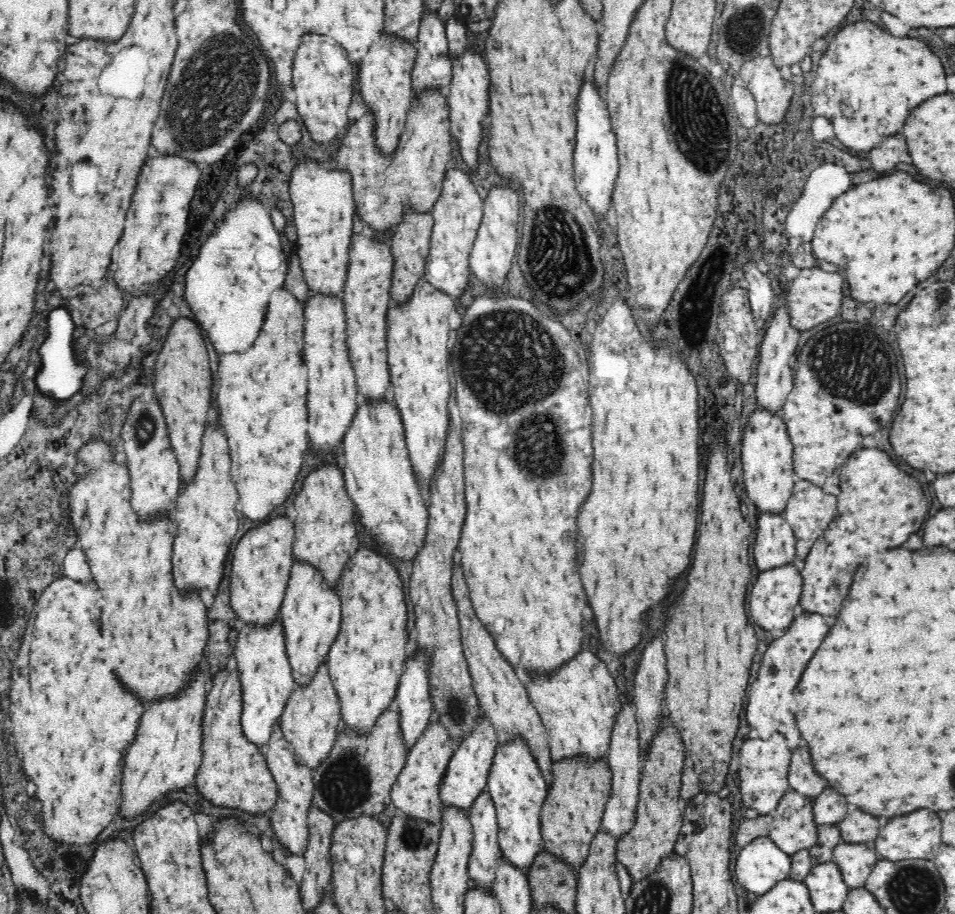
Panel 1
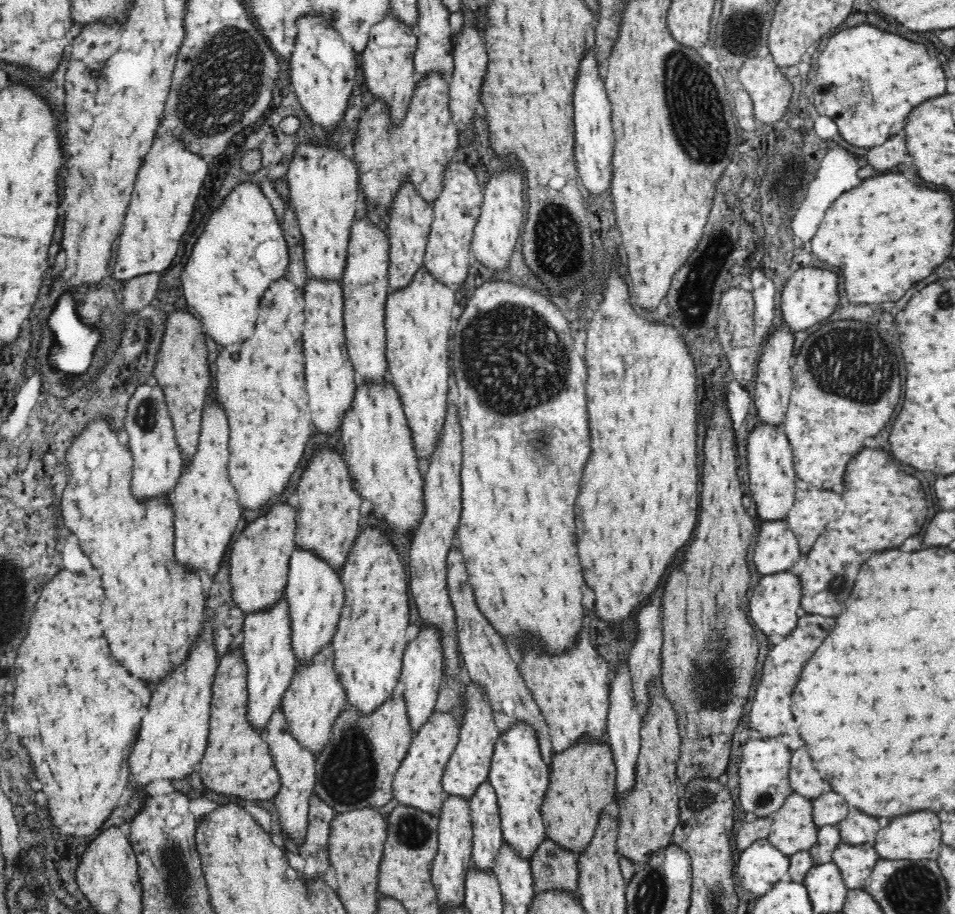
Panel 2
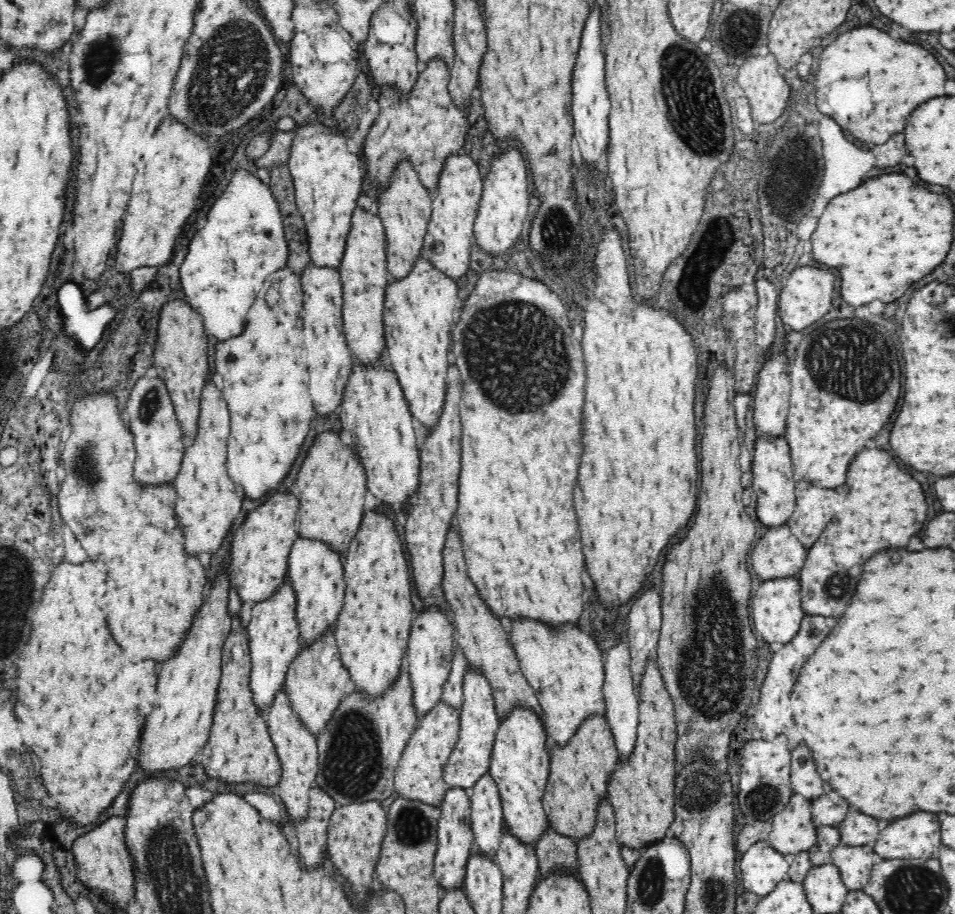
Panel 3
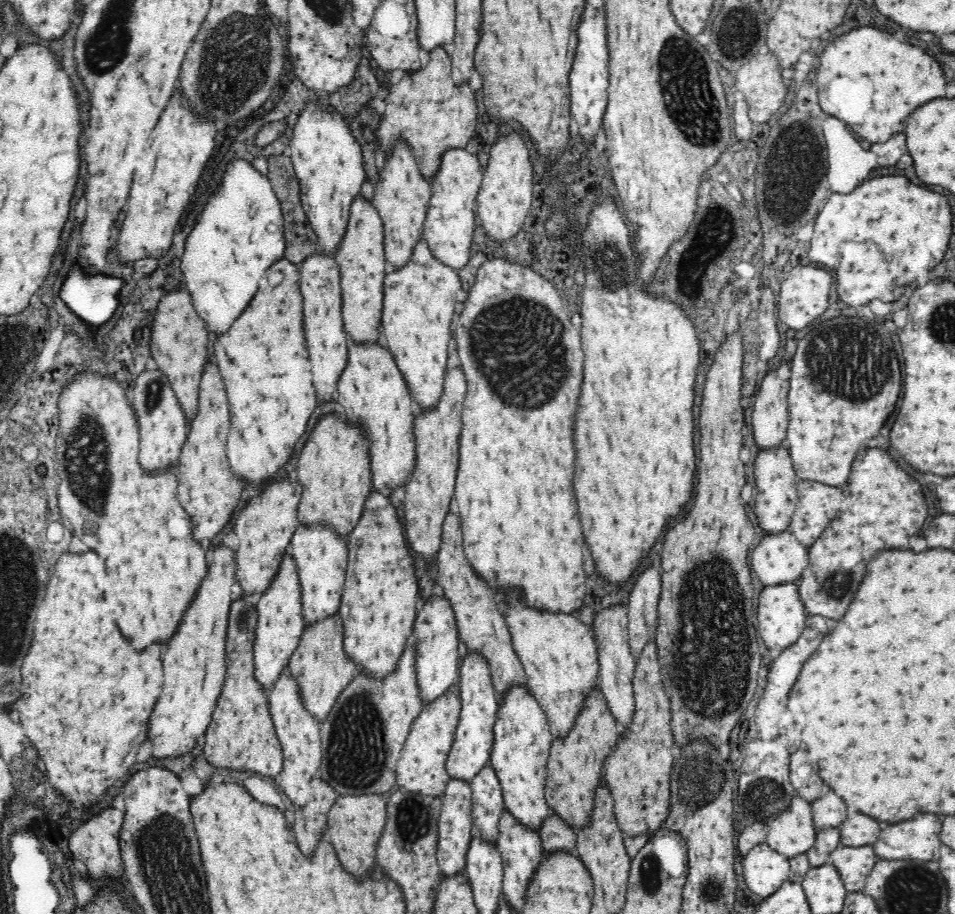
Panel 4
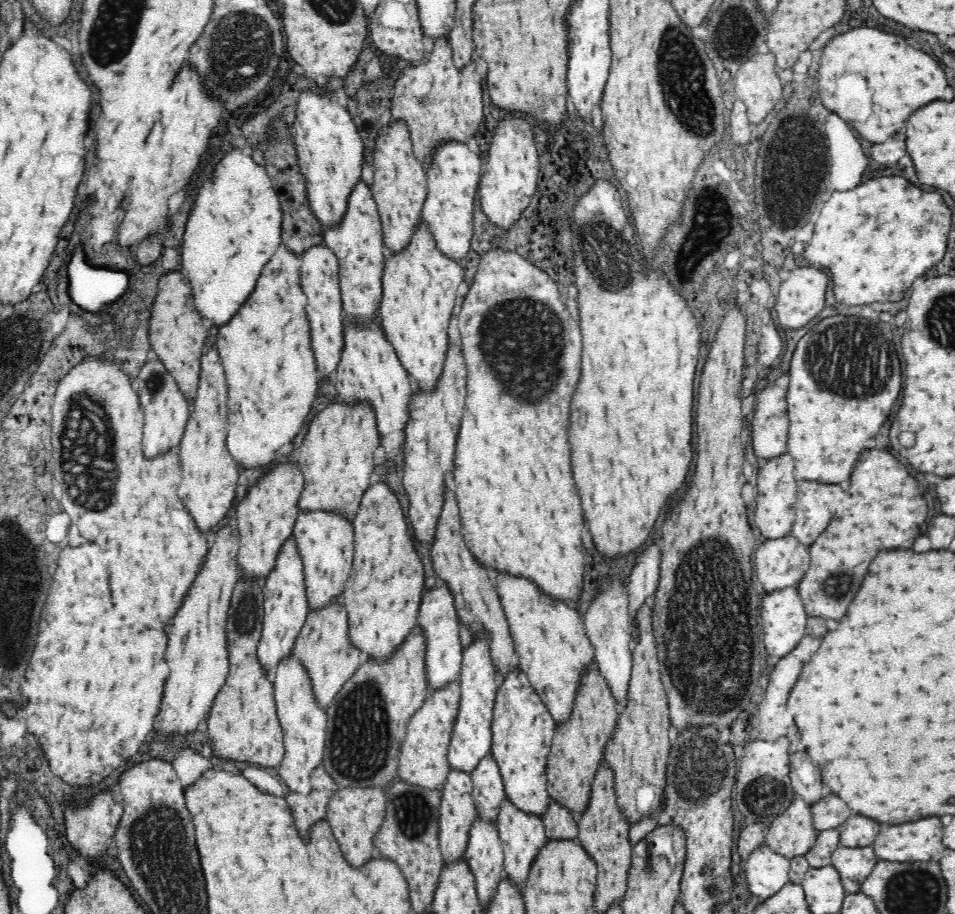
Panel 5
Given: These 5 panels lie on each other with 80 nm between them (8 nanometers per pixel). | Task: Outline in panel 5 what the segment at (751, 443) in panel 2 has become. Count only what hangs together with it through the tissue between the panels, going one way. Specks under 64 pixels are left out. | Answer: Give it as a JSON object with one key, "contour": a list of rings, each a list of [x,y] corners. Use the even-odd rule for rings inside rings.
{"contour":[[[780,456],[774,464],[761,462],[757,471],[756,510],[754,510],[754,526],[760,528],[760,534],[765,539],[778,540],[791,534],[791,528],[796,516],[798,483],[794,478],[794,462],[792,458]]]}

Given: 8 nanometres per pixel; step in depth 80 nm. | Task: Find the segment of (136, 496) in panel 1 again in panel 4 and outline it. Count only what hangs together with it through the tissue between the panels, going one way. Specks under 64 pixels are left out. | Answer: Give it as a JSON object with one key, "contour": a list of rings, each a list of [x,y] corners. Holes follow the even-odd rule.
{"contour":[[[160,367],[156,370],[142,370],[134,386],[129,391],[134,411],[140,423],[139,456],[144,468],[158,469],[170,464],[178,464],[180,451],[187,437],[189,418],[182,409],[181,400],[174,392],[170,379]]]}

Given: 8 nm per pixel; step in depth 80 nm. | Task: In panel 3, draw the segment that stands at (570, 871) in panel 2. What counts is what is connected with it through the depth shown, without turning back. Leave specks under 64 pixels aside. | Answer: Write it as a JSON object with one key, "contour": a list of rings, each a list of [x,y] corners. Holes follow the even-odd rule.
{"contour":[[[548,825],[536,842],[538,879],[558,867],[568,867],[578,873],[576,839],[564,835]]]}

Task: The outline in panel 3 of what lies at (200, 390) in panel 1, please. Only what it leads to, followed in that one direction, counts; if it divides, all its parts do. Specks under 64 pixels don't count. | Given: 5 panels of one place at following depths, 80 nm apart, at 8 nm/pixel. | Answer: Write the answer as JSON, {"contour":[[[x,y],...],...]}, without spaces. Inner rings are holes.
{"contour":[[[174,298],[162,304],[158,316],[158,330],[154,344],[154,368],[162,376],[172,397],[176,417],[182,425],[182,435],[188,444],[195,435],[199,418],[200,393],[208,373],[208,339],[203,318],[185,298]]]}

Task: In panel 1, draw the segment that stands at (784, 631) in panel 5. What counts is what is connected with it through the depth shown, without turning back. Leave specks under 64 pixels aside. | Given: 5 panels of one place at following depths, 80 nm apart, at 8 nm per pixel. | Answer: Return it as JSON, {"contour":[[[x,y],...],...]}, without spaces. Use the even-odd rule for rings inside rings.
{"contour":[[[792,562],[770,571],[760,571],[747,595],[747,612],[754,618],[753,622],[758,622],[764,630],[784,630],[795,620],[794,608],[798,606],[802,590],[801,572]]]}

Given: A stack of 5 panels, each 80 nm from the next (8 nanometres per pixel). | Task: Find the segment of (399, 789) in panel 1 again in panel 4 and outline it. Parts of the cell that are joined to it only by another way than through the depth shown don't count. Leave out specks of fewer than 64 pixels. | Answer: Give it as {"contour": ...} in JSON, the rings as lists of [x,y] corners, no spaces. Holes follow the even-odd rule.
{"contour":[[[452,690],[444,692],[442,696],[438,696],[423,706],[410,725],[401,758],[397,763],[396,783],[398,786],[426,795],[442,796],[446,783],[451,777],[446,769],[446,762],[460,713],[460,697]]]}

